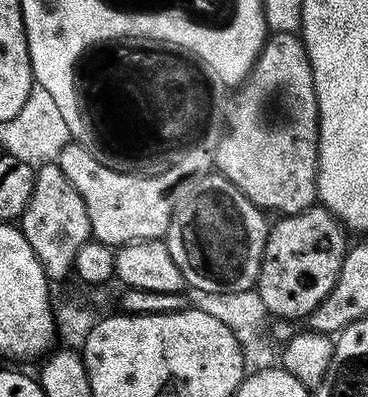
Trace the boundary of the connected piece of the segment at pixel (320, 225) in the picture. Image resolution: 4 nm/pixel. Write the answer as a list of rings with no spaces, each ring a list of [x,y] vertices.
[[[323,206],[284,214],[277,220],[280,221],[268,229],[268,241],[255,290],[261,296],[262,306],[269,317],[303,321],[322,302],[322,298],[330,294],[342,270],[350,240],[344,237],[344,225]]]

